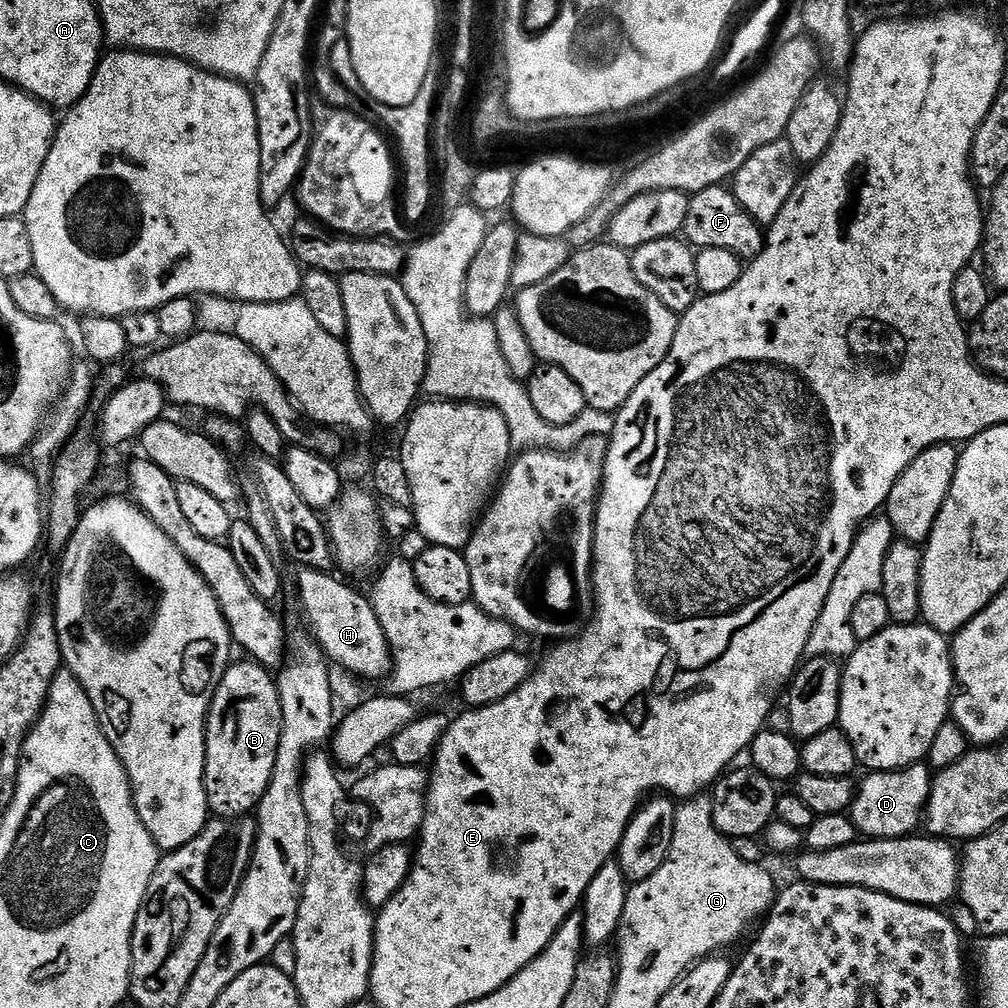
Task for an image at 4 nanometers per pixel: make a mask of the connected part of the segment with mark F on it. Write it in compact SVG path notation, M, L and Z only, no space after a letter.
M723 185L708 187L689 199L689 219L684 228L685 233L689 234L689 243L695 249L724 249L742 260L751 260L766 243L763 229L741 206L735 193L726 188Z

